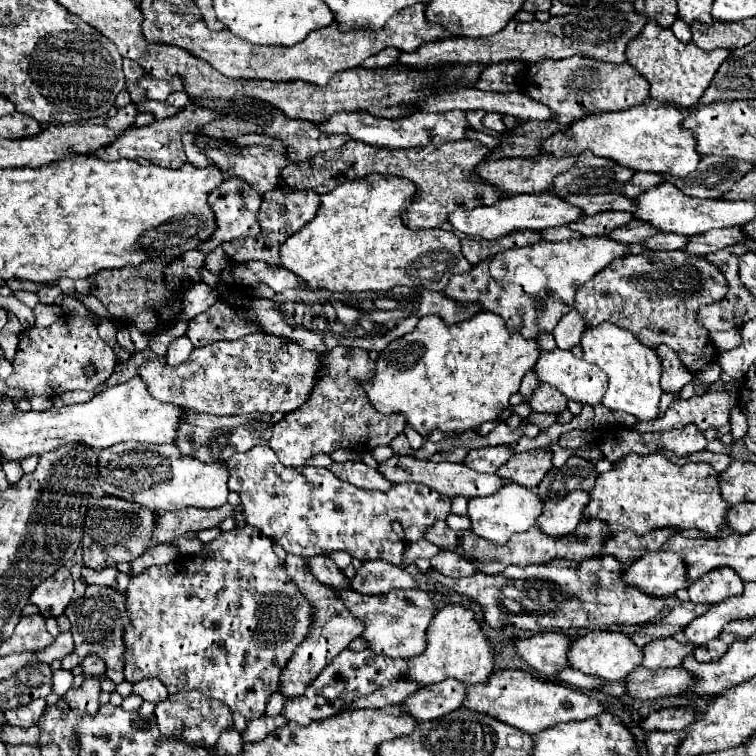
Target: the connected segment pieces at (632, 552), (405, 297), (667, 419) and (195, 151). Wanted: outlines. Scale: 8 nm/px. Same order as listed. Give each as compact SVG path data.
M657 528L657 532L647 532L645 536L637 536L635 532L617 532L617 536L609 538L603 548L601 554L611 554L617 560L621 560L623 568L629 568L629 564L637 558L641 558L645 552L649 550L659 550L661 544L665 544L665 540L669 540L669 536L681 534L685 538L701 538L705 536L703 532L697 530L677 530L677 528Z
M395 286L387 292L329 292L329 290L315 290L315 292L297 292L297 290L283 290L275 294L271 300L253 298L245 300L237 294L227 294L231 304L243 306L251 318L257 318L263 326L263 332L285 336L301 344L305 350L315 352L329 352L337 346L359 346L365 350L383 350L389 342L401 338L403 334L411 332L419 318L427 314L441 316L447 324L455 324L461 320L469 320L483 308L479 304L453 304L445 296L445 292L431 292L425 288L409 290L405 286Z
M707 392L689 400L675 400L663 416L649 422L637 422L633 428L641 434L665 432L687 424L695 424L699 430L707 430L709 426L721 428L729 422L729 408L735 404L737 400L731 392Z
M189 132L182 138L183 148L187 157L187 161L194 166L204 167L210 165L209 160L205 155L193 144L195 134L197 132Z

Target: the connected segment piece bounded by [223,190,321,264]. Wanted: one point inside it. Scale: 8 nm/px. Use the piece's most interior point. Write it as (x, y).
(282, 213)

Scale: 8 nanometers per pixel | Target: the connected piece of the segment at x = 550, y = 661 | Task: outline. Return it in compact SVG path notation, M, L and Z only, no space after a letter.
M545 632L527 640L517 640L517 654L535 670L557 676L569 668L569 648L573 640L563 632Z

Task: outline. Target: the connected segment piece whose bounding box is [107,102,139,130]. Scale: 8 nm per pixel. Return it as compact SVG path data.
M131 102L131 104L127 104L127 106L119 108L119 110L117 110L117 114L115 114L113 118L109 118L109 120L107 120L107 126L109 126L109 128L113 128L113 130L129 128L129 126L135 122L137 114L139 114L139 110L137 110L137 106Z

